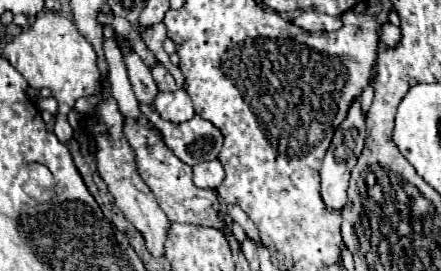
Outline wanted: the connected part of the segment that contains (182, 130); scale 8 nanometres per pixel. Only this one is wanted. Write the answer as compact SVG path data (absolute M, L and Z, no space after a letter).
M140 104L140 109L154 125L159 127L159 131L163 133L165 145L167 145L183 163L187 163L187 165L197 165L197 163L201 163L201 161L213 161L213 159L217 159L217 155L219 155L219 151L221 151L221 147L223 147L223 135L221 135L221 131L219 131L213 123L209 123L207 119L195 115L191 121L185 121L185 123L175 125L175 123L163 121L154 107Z

